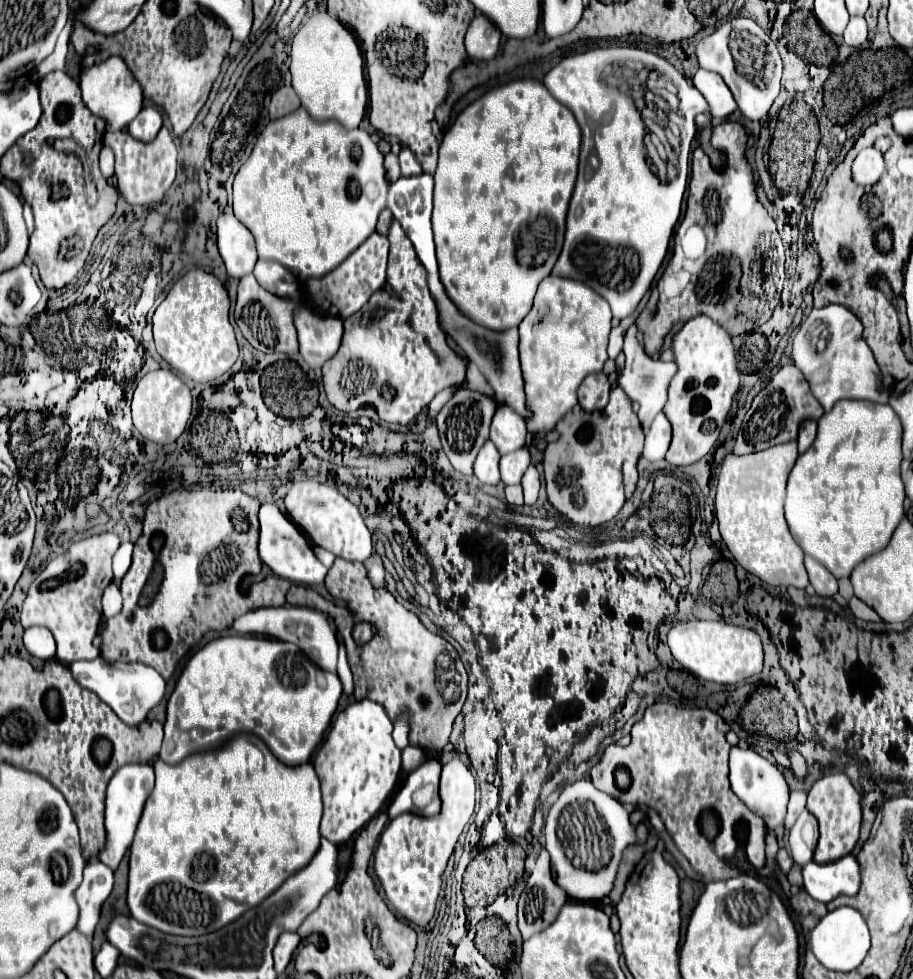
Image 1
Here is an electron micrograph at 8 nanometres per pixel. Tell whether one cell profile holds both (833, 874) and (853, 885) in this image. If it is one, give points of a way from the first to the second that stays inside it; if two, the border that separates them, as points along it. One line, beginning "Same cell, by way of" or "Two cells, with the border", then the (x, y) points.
Same cell, by way of (839, 881)

